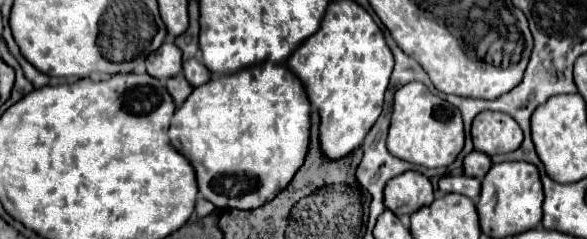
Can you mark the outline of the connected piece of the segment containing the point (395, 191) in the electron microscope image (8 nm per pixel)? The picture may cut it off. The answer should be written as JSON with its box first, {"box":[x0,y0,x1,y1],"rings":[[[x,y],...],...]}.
{"box":[385,171,433,217],"rings":[[[405,171],[393,177],[385,187],[385,207],[397,217],[411,215],[417,209],[431,205],[433,185],[419,171]]]}

